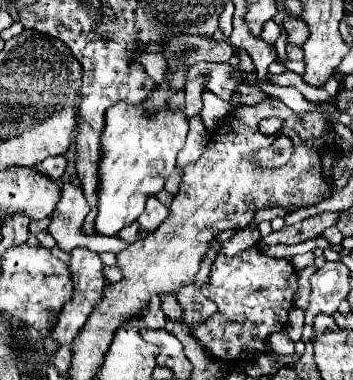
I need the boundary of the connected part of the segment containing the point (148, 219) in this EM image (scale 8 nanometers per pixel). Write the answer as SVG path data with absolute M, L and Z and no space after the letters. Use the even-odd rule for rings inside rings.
M148 196L148 204L146 204L146 210L144 214L138 218L138 224L140 224L140 230L142 232L154 232L162 222L164 222L164 216L168 216L168 208L158 202L156 196Z

